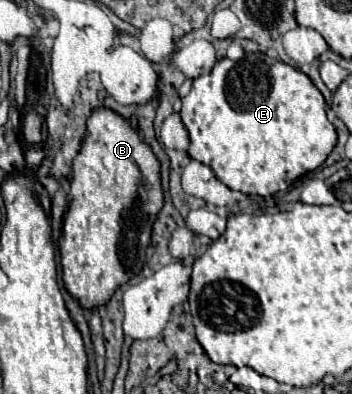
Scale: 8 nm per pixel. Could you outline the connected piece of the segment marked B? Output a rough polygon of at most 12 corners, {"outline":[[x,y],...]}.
{"outline":[[93,109],[73,159],[63,283],[89,311],[141,271],[157,157]]}

